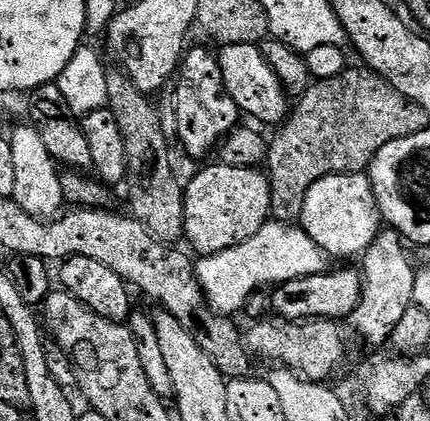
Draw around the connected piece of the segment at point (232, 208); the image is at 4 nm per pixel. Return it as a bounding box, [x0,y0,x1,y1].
[184,162,271,256]

